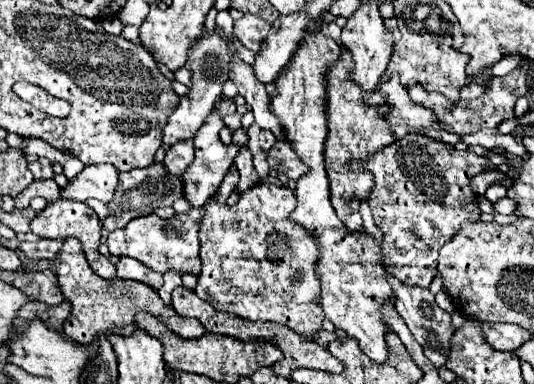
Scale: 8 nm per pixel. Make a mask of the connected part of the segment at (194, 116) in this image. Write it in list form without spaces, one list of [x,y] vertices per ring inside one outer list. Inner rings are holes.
[[[216,31],[204,33],[200,35],[200,39],[196,39],[196,43],[192,43],[192,51],[188,51],[188,63],[186,63],[186,69],[190,69],[192,73],[192,85],[188,87],[188,93],[180,97],[178,107],[174,109],[174,113],[170,115],[164,127],[164,137],[162,137],[164,145],[174,145],[176,141],[194,137],[194,133],[210,115],[216,99],[222,95],[222,85],[228,81],[232,63],[234,63],[234,55],[230,53],[230,45]]]

